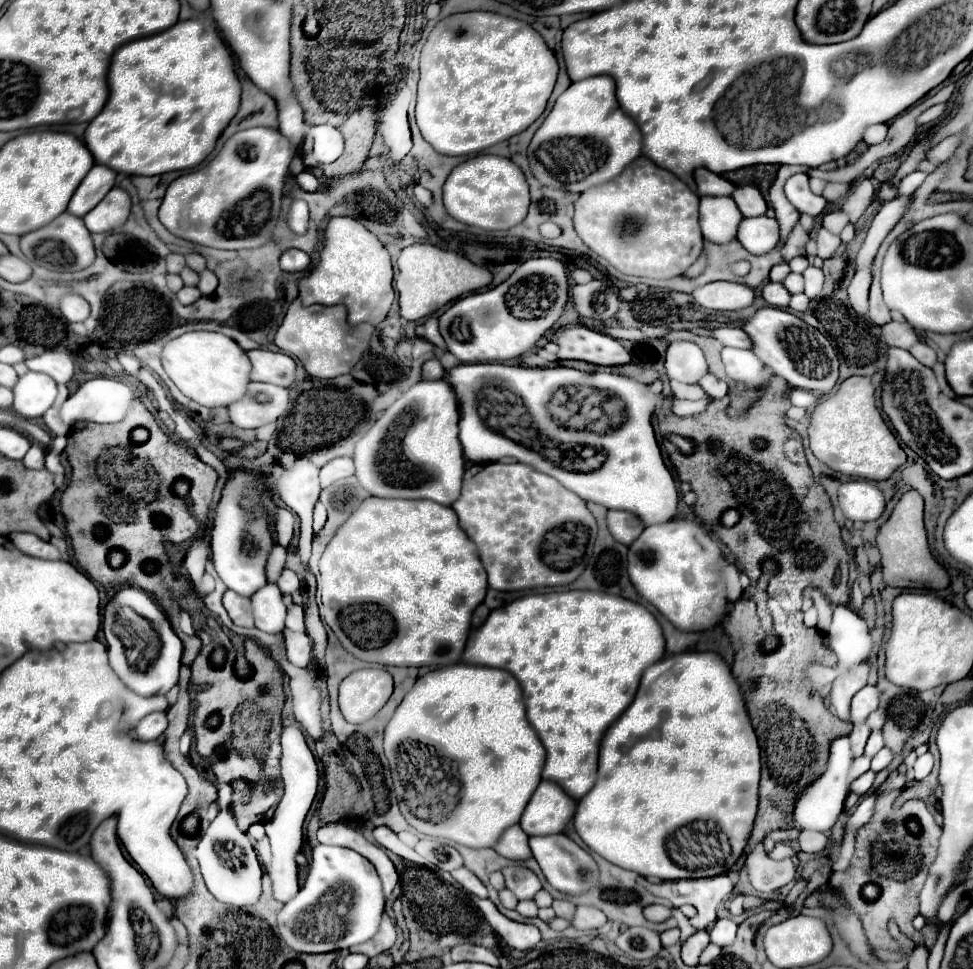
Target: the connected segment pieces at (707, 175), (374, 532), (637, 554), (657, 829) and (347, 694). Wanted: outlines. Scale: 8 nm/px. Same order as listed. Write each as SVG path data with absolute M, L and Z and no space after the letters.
M707 168L697 170L697 192L699 196L731 196L735 184L721 178L719 174L711 174Z
M367 498L327 544L319 572L323 578L321 618L355 658L383 666L449 666L461 660L471 614L487 594L487 574L467 540L453 508L433 500Z
M671 520L649 526L629 546L627 572L629 580L649 604L653 604L675 628L685 632L703 632L721 622L727 614L725 584L719 562L723 552L707 530L689 520Z
M681 652L649 668L651 670L643 672L635 700L621 718L611 724L601 742L597 782L579 800L573 824L581 840L615 866L661 880L701 876L689 874L671 862L665 852L665 838L693 820L713 820L729 836L733 856L739 858L757 814L753 796L747 794L757 794L759 790L759 744L731 668L719 654Z
M355 670L339 686L339 710L347 722L363 724L383 708L391 692L393 678L387 670Z

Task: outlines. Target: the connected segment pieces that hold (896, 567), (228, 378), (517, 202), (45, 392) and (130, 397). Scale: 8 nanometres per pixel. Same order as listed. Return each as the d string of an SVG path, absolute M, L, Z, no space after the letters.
M909 490L901 496L889 520L879 528L875 542L881 552L881 570L887 586L925 590L945 590L949 586L949 574L931 556L927 534L923 528L923 498L917 490Z
M185 332L169 340L161 350L161 364L173 384L201 406L229 406L243 398L249 384L251 362L235 340L219 332Z
M481 154L451 170L443 184L443 204L455 220L467 226L483 230L509 230L521 224L527 216L529 186L519 166L509 158Z
M27 372L13 388L13 410L23 418L43 416L57 396L57 384L39 372Z
M93 378L79 386L61 406L59 418L67 426L79 420L87 422L119 422L137 398L133 386L113 378Z

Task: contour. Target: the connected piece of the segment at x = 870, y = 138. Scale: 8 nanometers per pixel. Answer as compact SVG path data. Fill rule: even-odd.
M875 124L863 132L863 142L879 144L885 140L885 136L887 136L887 124Z

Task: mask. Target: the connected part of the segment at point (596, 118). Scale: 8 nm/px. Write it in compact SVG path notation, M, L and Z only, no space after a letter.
M593 76L579 82L573 82L555 102L553 110L545 118L545 122L535 132L531 144L529 144L529 166L535 162L535 150L545 142L553 138L593 138L595 140L595 156L593 166L595 172L587 176L587 188L601 186L603 182L611 182L611 178L617 178L635 158L641 156L641 134L639 126L635 126L635 120L623 114L623 110L617 104L615 98L615 80L611 76Z

